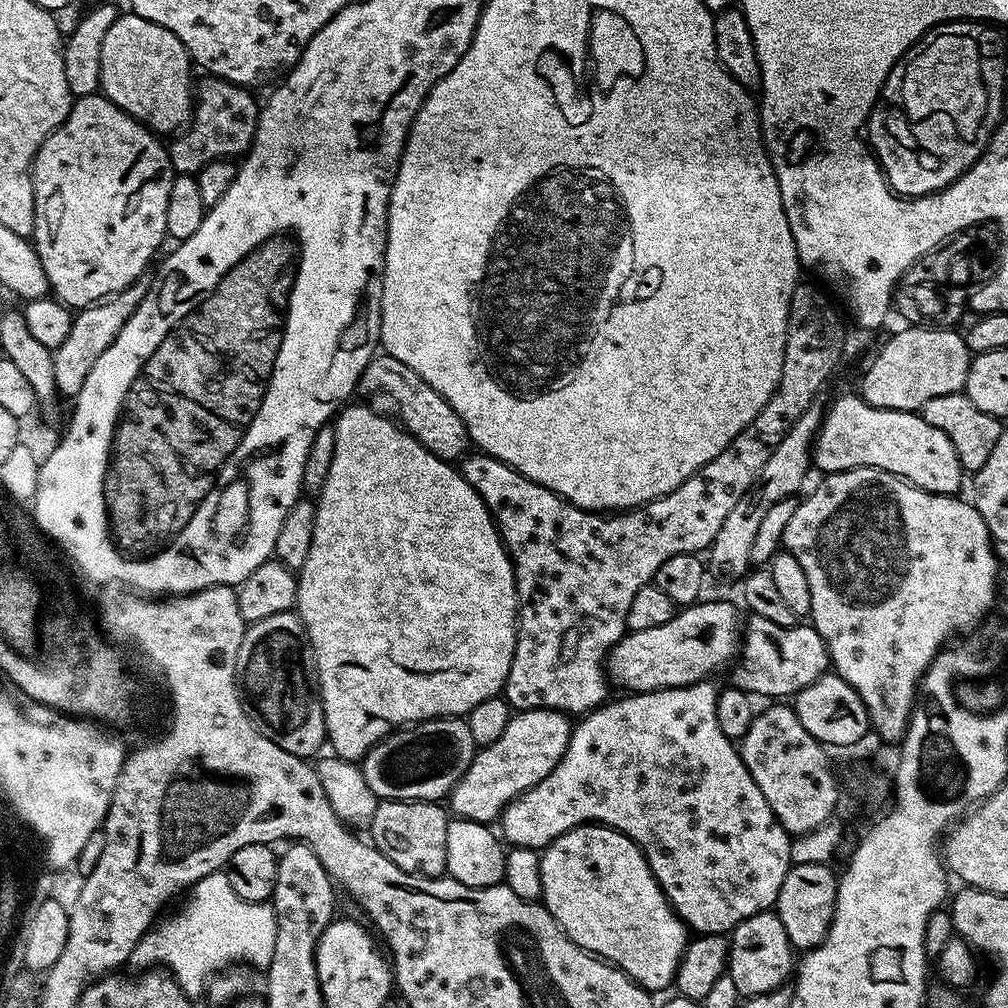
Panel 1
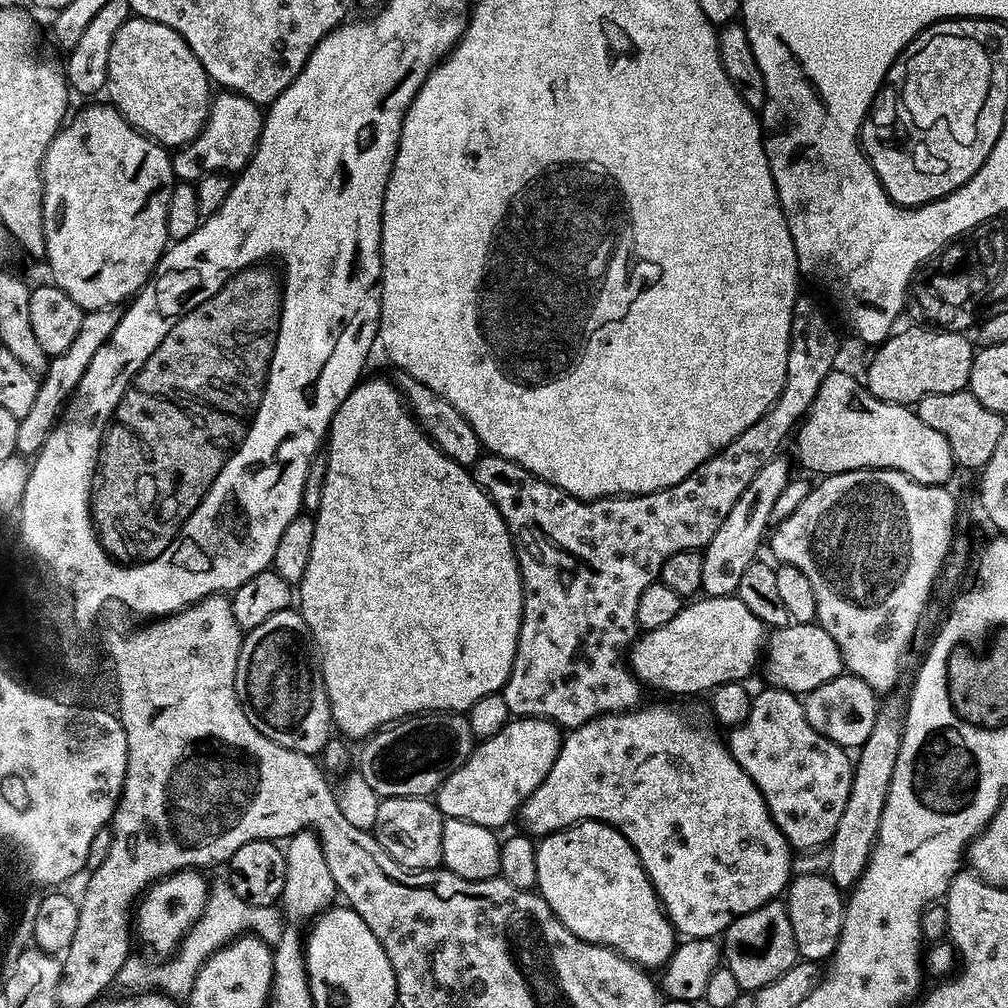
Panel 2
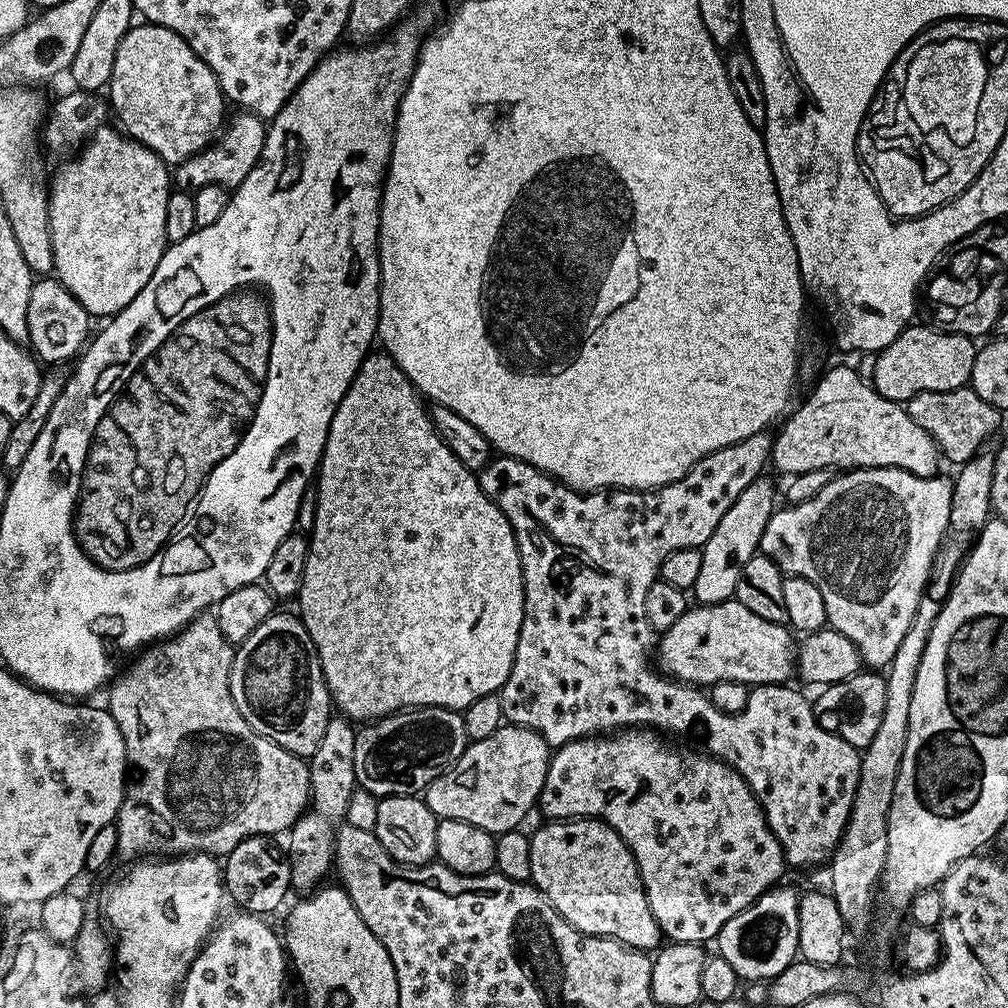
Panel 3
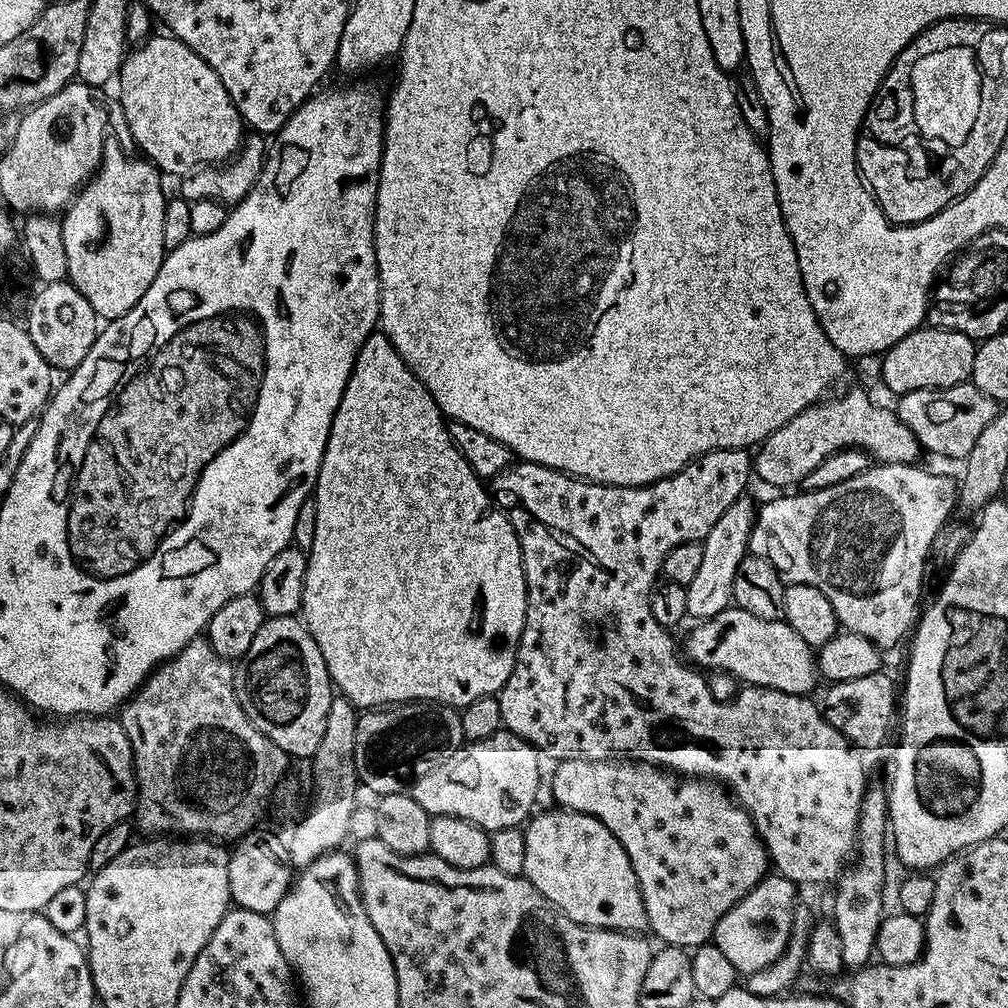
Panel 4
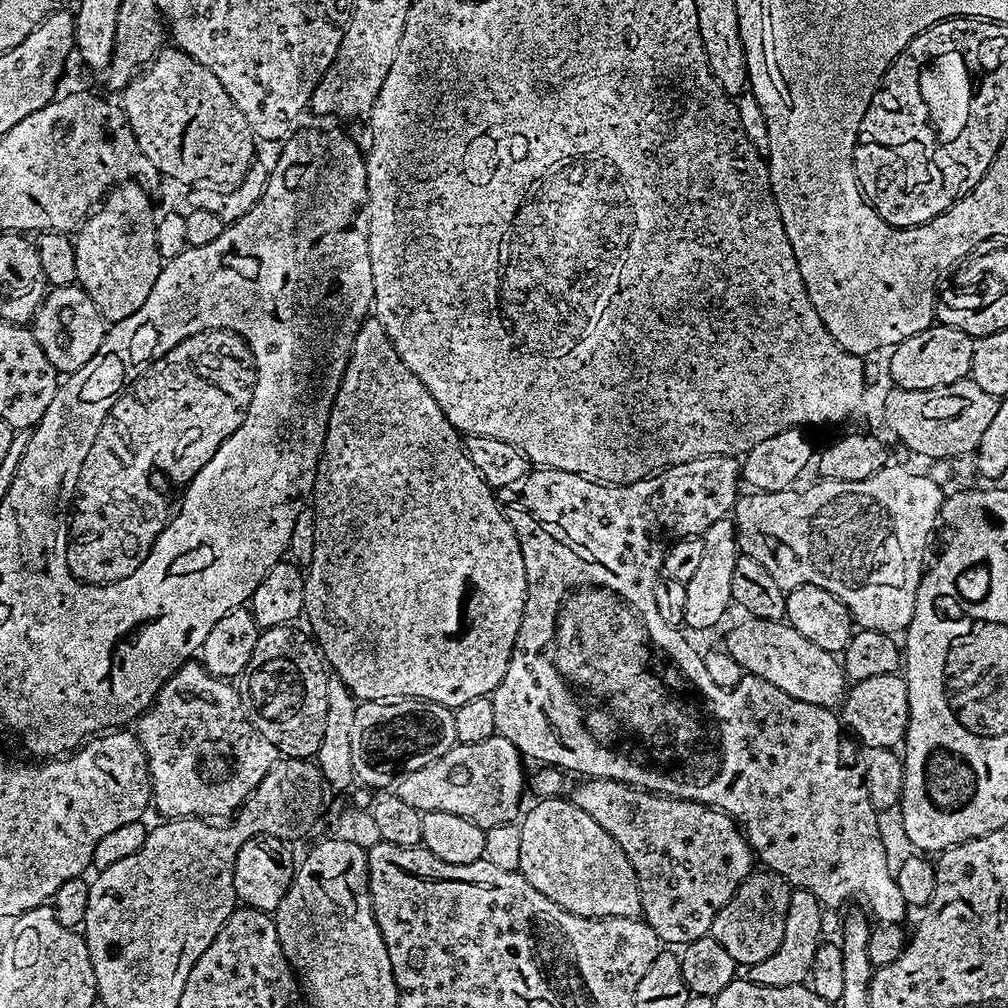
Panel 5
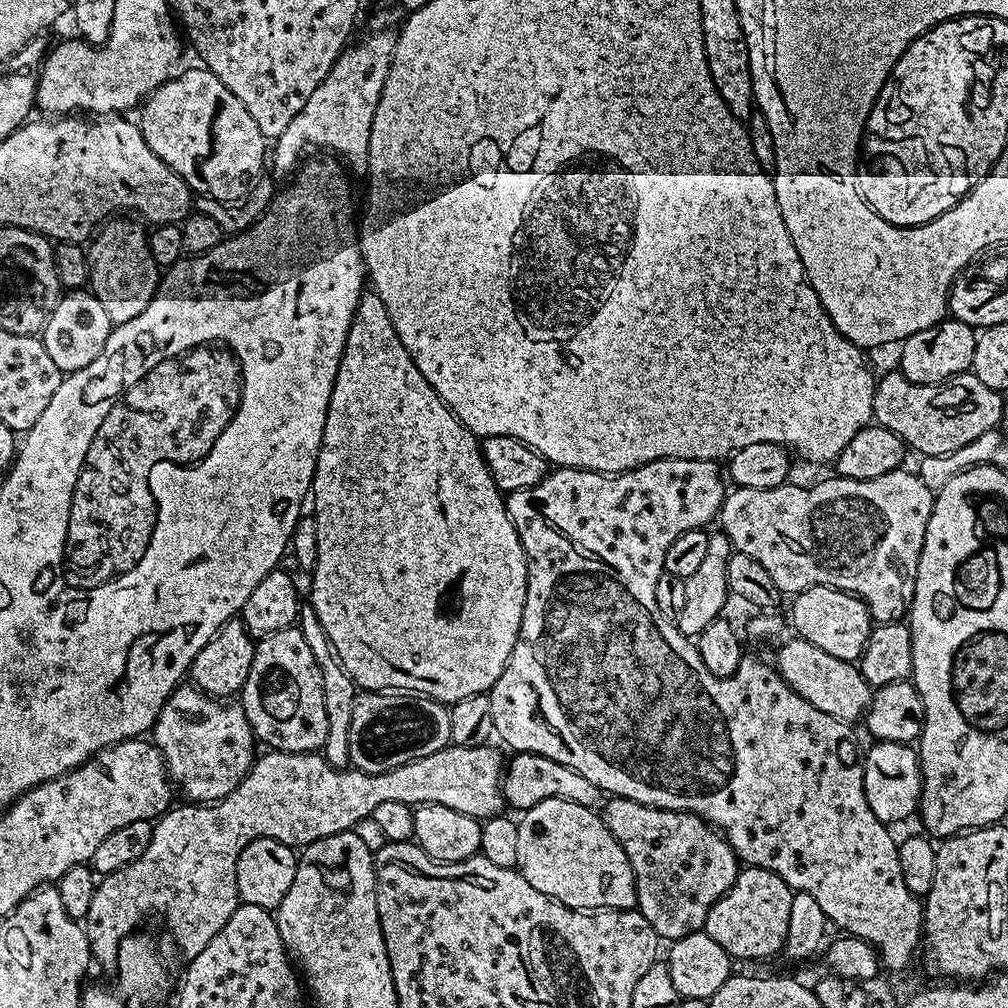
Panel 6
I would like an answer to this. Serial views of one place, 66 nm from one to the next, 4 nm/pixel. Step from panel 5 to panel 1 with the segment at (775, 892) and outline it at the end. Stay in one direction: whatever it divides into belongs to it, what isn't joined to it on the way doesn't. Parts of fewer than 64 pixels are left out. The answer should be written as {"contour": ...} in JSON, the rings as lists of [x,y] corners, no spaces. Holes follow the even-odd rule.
{"contour":[[[775,911],[759,912],[746,918],[732,929],[728,940],[728,966],[726,975],[734,978],[741,997],[761,996],[781,987],[794,972],[794,947],[786,934],[785,926]]]}

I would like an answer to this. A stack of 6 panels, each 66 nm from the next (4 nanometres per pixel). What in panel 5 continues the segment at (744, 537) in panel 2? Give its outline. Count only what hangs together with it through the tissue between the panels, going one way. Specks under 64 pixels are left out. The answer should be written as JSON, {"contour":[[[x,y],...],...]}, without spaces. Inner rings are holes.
{"contour":[[[725,518],[714,522],[710,530],[703,535],[706,551],[699,569],[690,578],[686,590],[686,614],[684,624],[692,628],[712,628],[733,607],[732,583],[734,582],[734,566],[736,559],[742,555],[736,536],[736,525],[731,519]]]}

